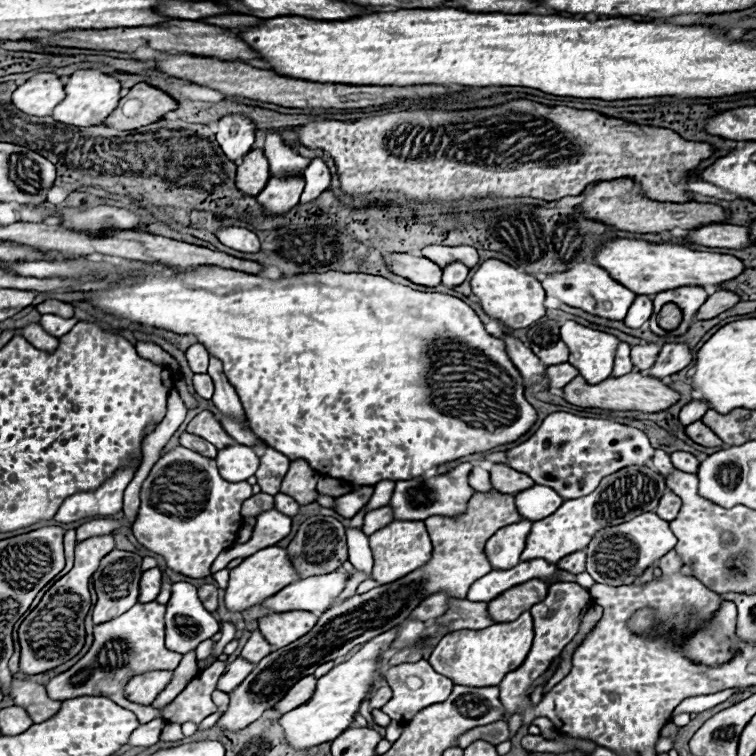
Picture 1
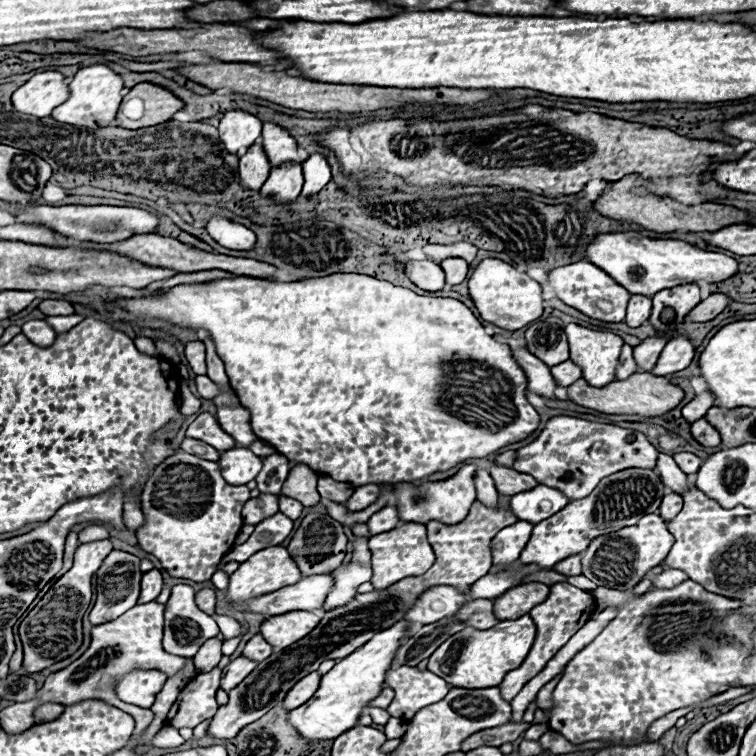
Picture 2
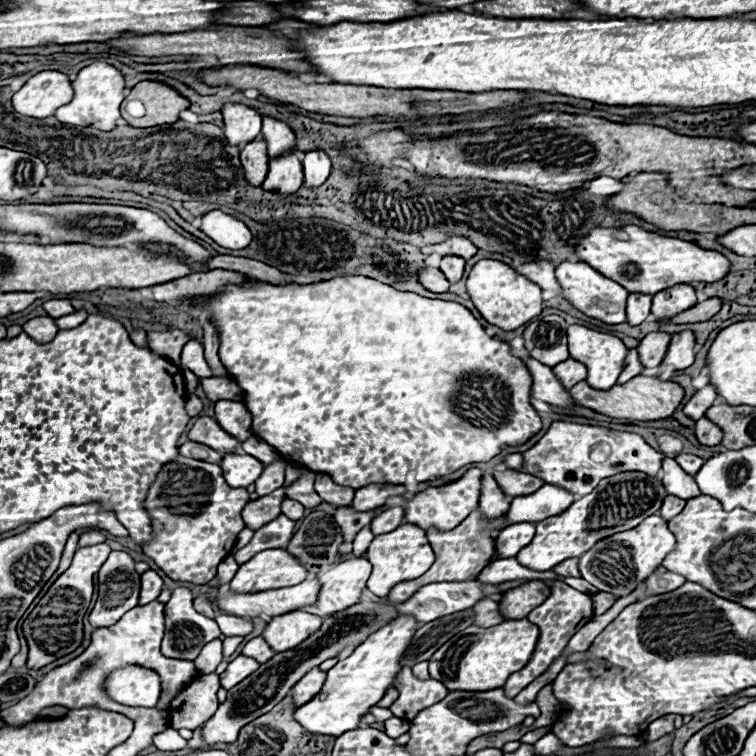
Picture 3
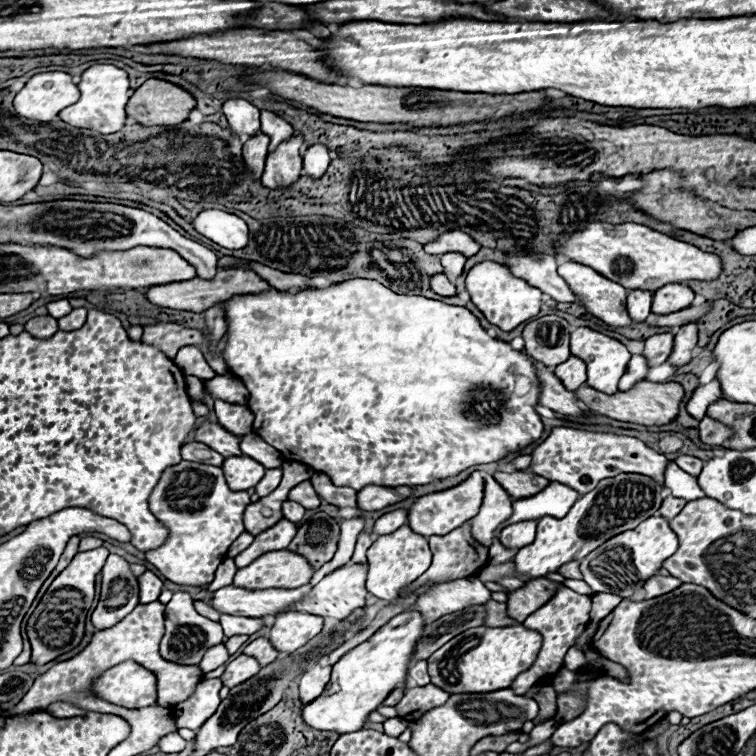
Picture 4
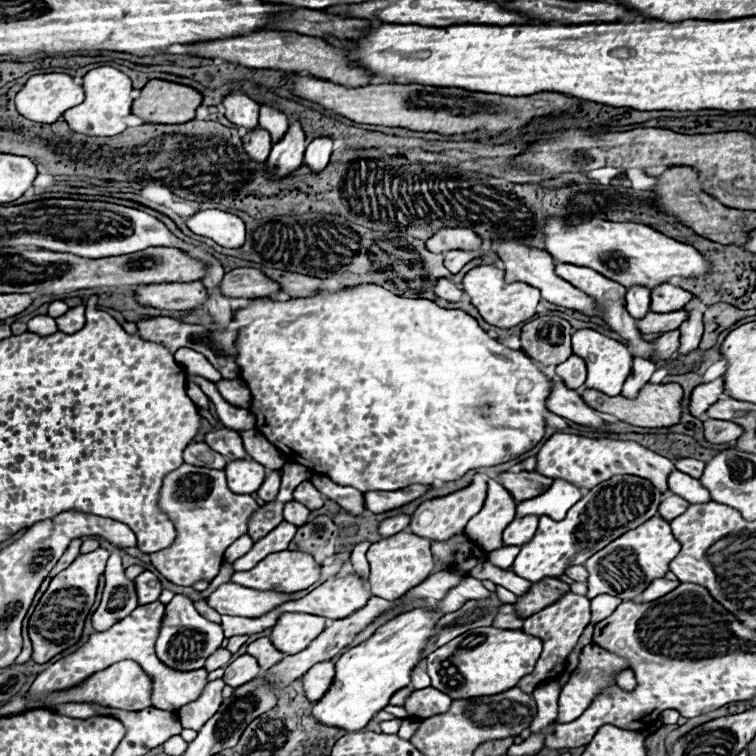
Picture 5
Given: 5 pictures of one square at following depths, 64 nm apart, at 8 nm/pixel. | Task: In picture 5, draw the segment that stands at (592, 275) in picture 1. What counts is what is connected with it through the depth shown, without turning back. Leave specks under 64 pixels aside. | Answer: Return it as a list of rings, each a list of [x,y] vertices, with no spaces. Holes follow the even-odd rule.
[[[560,262],[560,264],[556,264],[556,274],[558,274],[560,278],[568,280],[574,288],[578,288],[578,290],[582,290],[584,294],[592,296],[594,302],[596,302],[596,308],[600,310],[602,318],[610,324],[610,328],[612,328],[614,332],[618,332],[624,340],[628,340],[628,344],[634,344],[634,346],[638,348],[638,352],[636,352],[638,356],[644,356],[644,358],[652,360],[652,344],[640,338],[640,332],[636,330],[636,320],[634,320],[634,318],[626,312],[626,308],[624,308],[624,292],[626,292],[626,288],[624,288],[622,284],[618,284],[618,282],[614,282],[614,280],[608,280],[606,276],[598,274],[598,272],[592,270],[592,268],[576,266],[576,264],[562,264],[562,262]]]

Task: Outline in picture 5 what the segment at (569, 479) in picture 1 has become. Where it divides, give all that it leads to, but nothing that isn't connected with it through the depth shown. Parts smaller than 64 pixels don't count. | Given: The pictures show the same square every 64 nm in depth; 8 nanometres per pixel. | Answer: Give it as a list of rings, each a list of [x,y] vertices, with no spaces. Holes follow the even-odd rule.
[[[556,432],[550,440],[540,448],[536,456],[536,472],[548,476],[552,480],[566,480],[580,490],[588,492],[596,484],[610,480],[618,474],[634,474],[646,480],[652,480],[660,492],[668,490],[668,476],[674,470],[674,462],[644,448],[634,440],[612,440],[612,438],[588,438],[568,432]]]

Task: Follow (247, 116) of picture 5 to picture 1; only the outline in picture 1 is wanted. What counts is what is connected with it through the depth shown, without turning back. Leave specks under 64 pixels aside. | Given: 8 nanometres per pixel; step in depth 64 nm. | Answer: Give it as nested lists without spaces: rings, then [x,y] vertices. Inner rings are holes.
[[[226,116],[224,120],[218,122],[218,134],[216,140],[228,160],[232,162],[242,162],[242,158],[252,150],[254,144],[254,130],[256,126],[252,120],[242,118],[242,116]]]

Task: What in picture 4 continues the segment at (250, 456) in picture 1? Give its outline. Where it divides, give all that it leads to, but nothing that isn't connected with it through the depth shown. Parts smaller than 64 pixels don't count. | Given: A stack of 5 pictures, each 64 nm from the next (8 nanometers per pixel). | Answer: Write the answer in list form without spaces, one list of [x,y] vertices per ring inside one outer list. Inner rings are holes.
[[[230,456],[222,464],[226,482],[232,490],[250,490],[260,482],[260,476],[264,476],[266,468],[252,460],[250,456]]]

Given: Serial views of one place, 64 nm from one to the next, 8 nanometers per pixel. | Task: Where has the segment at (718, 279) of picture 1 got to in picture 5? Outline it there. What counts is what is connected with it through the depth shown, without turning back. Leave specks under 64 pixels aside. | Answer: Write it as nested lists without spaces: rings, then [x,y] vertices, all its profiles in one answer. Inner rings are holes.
[[[548,220],[546,228],[546,252],[550,252],[558,262],[566,264],[586,264],[588,268],[624,284],[644,284],[648,288],[668,282],[672,276],[678,278],[700,278],[712,270],[712,264],[696,252],[690,244],[672,240],[650,226],[634,222],[610,222],[610,220],[590,220],[578,226],[568,226],[562,220]]]

